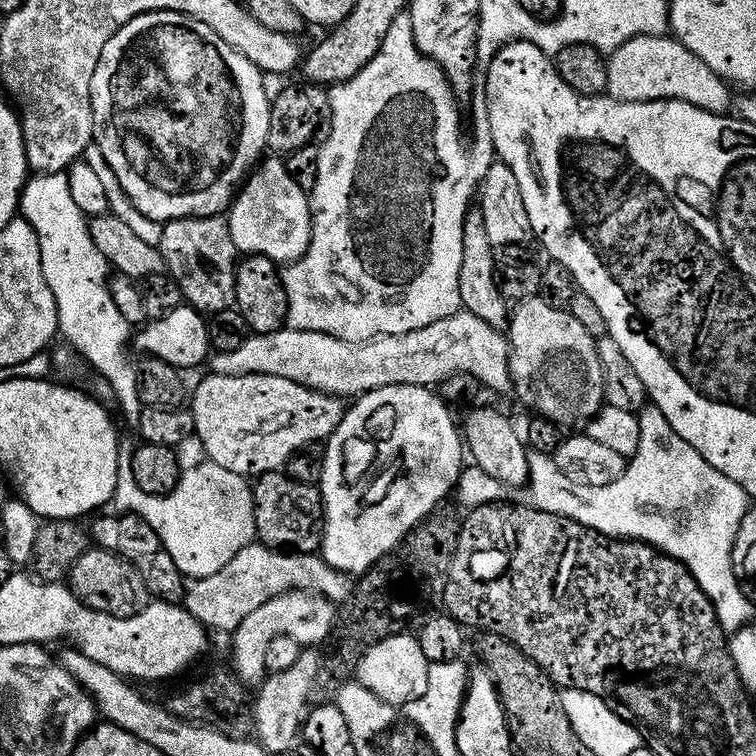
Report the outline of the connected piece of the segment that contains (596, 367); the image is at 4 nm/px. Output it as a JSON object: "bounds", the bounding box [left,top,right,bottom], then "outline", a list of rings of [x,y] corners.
{"bounds":[506,294,604,426],"outline":[[[537,294],[530,297],[529,300],[519,301],[511,309],[510,319],[506,325],[506,335],[508,338],[509,354],[508,366],[512,371],[512,383],[518,389],[525,388],[528,391],[528,400],[536,407],[535,411],[539,415],[546,417],[548,420],[553,420],[558,425],[567,426],[567,424],[576,424],[579,422],[587,422],[596,415],[600,408],[604,407],[604,368],[603,363],[599,358],[599,350],[597,348],[597,337],[590,334],[590,330],[586,330],[586,326],[582,326],[582,322],[578,322],[578,318],[572,316],[571,311],[567,307],[549,304],[543,296]]]}

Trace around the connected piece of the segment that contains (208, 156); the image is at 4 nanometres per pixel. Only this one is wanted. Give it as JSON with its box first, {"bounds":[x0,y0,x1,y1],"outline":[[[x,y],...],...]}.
{"bounds":[92,12,270,222],"outline":[[[140,12],[126,26],[122,26],[102,46],[102,54],[98,58],[98,66],[94,66],[94,78],[92,79],[92,113],[94,114],[94,126],[92,135],[95,147],[100,149],[104,156],[104,162],[114,170],[114,174],[120,182],[120,188],[150,218],[167,222],[177,220],[183,216],[215,216],[223,213],[231,205],[234,193],[238,185],[249,175],[250,169],[261,159],[268,143],[268,123],[270,122],[270,92],[264,89],[265,73],[253,66],[250,58],[238,54],[206,22],[202,22],[193,16],[187,16],[185,12]]]}

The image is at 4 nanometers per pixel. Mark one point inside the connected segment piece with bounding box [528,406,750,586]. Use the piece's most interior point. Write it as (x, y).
(668, 495)

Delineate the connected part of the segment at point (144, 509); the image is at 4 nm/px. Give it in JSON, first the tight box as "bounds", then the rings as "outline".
{"bounds":[115,462,257,578],"outline":[[[120,462],[116,466],[115,503],[142,517],[156,531],[185,578],[209,576],[222,570],[238,550],[257,539],[256,519],[252,513],[252,484],[222,466],[203,463],[193,468],[185,467],[174,490],[165,496],[143,492],[132,478],[131,463]]]}

